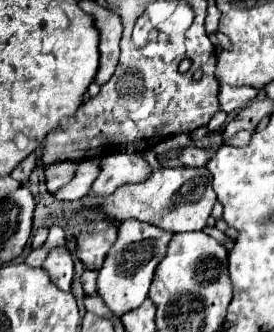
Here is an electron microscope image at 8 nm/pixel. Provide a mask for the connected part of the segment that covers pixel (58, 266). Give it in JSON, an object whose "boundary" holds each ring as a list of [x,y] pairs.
{"boundary":[[[55,249],[49,253],[49,257],[43,263],[45,271],[49,273],[51,281],[63,289],[63,291],[71,291],[71,283],[73,283],[73,275],[75,275],[75,265],[73,259],[69,255],[67,249]]]}

